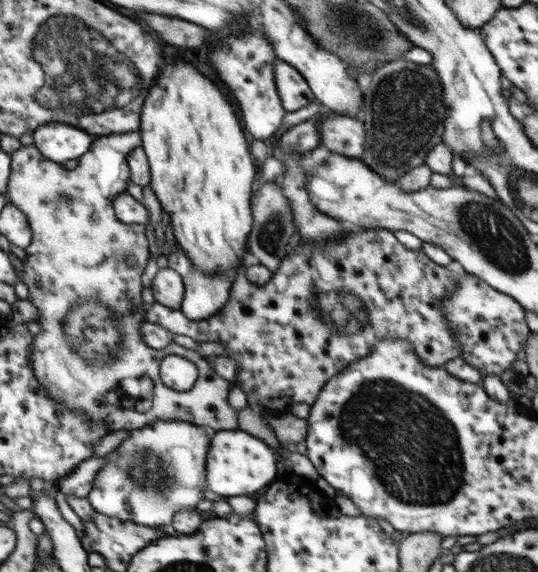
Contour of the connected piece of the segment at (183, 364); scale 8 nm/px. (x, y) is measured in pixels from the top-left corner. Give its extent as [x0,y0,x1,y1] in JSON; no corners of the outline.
[159,356,198,391]

